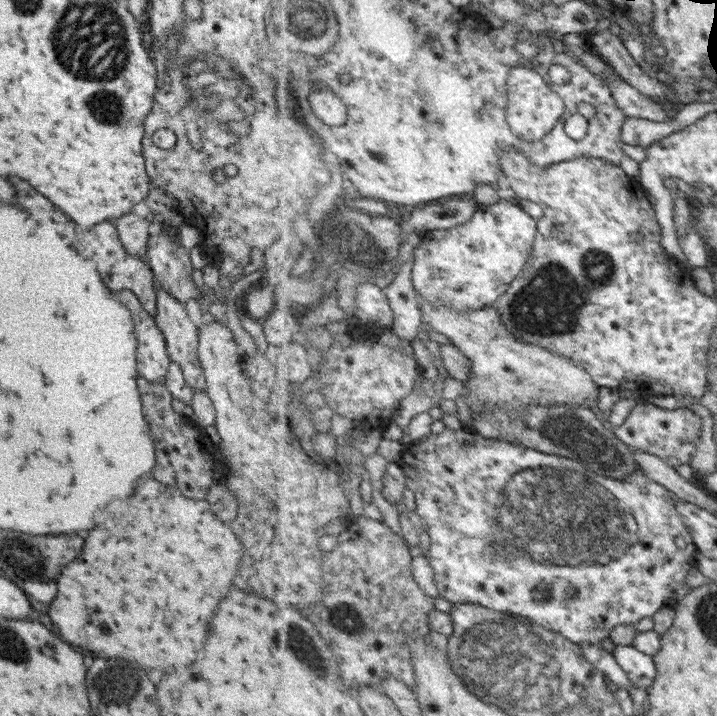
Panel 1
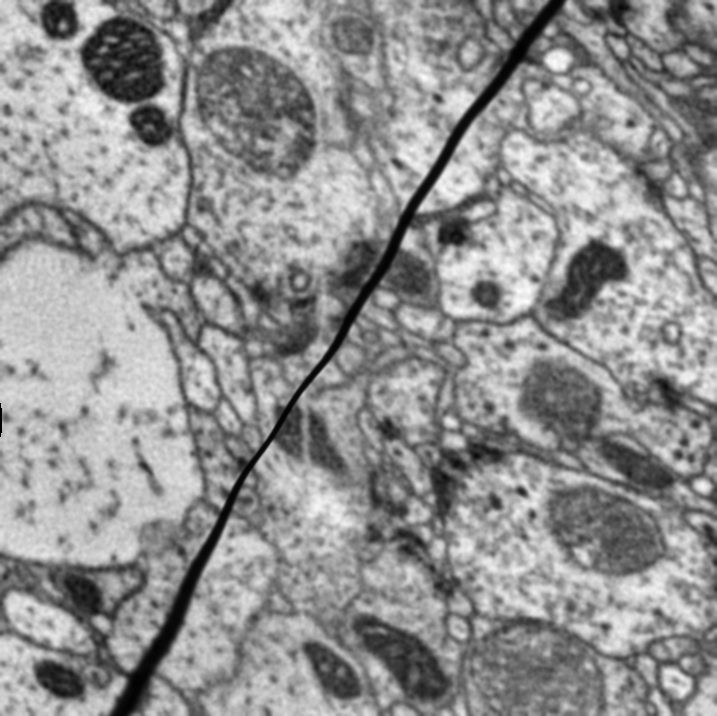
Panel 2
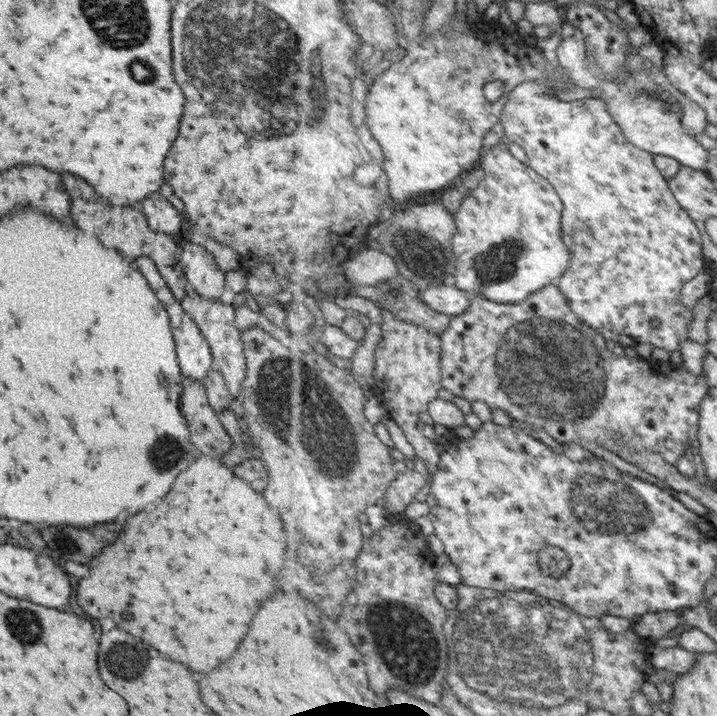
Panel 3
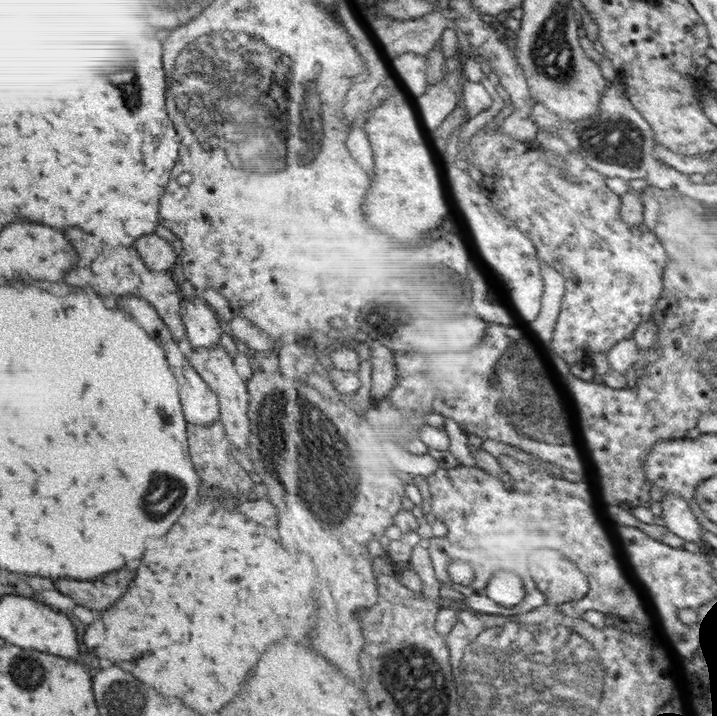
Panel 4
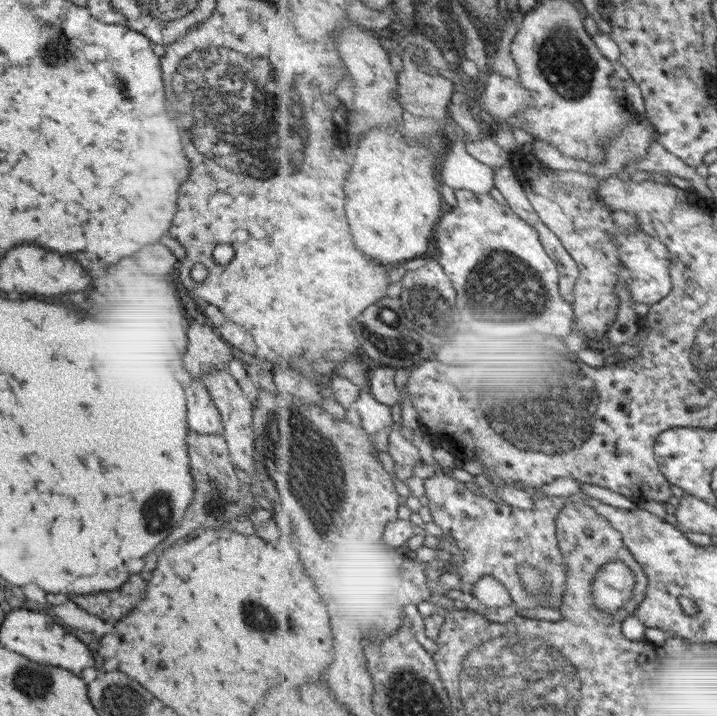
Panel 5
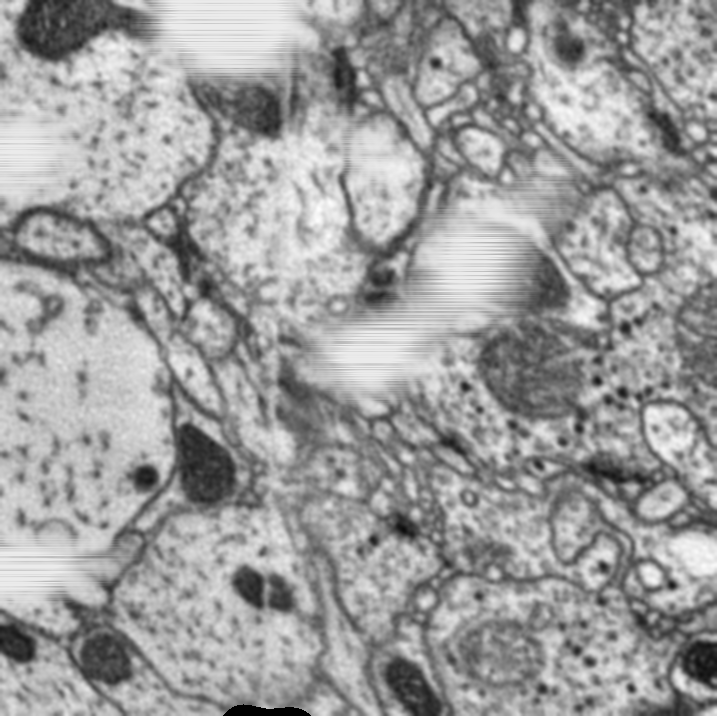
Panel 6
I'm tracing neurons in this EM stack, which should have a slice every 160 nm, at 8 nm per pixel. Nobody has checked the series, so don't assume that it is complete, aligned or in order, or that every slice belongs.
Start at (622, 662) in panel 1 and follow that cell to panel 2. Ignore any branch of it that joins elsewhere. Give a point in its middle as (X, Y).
(679, 687)

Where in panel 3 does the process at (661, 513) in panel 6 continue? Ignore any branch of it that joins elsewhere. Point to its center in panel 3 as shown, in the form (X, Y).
(715, 410)

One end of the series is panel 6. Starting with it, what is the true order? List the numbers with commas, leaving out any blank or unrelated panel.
6, 5, 4, 3, 2, 1

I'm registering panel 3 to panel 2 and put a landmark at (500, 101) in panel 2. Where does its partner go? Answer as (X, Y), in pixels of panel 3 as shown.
(508, 72)

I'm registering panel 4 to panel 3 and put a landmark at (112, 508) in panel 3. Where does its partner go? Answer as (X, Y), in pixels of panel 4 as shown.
(106, 543)

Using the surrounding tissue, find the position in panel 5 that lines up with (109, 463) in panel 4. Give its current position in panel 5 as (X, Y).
(105, 465)

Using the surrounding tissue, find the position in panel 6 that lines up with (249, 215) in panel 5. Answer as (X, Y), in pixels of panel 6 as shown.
(249, 174)

